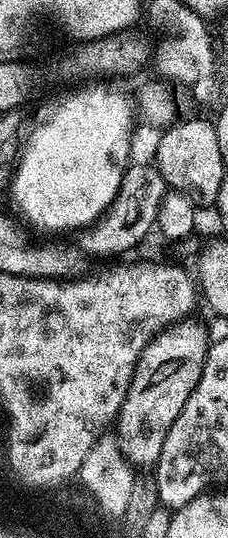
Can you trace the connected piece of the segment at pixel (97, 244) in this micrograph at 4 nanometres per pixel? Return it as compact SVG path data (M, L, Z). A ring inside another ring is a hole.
M128 164L113 203L96 221L78 230L77 246L91 259L96 259L96 257L122 258L119 257L122 253L137 248L146 239L147 232L155 229L155 216L166 192L168 192L168 187L154 164Z

